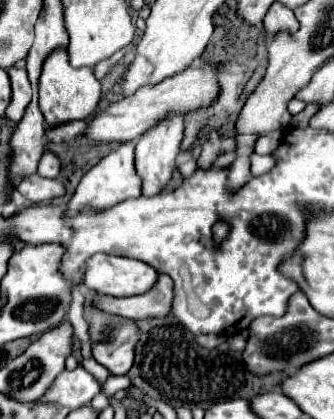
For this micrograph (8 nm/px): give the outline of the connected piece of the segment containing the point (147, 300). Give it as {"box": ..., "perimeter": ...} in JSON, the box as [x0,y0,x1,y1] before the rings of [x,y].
{"box":[97,273,173,319],"perimeter":[[[159,273],[157,285],[143,295],[137,297],[97,297],[99,309],[107,313],[115,313],[121,317],[131,317],[131,319],[163,319],[171,315],[171,303],[173,303],[173,281],[165,273]]]}

